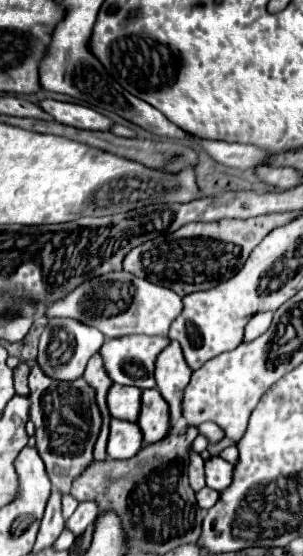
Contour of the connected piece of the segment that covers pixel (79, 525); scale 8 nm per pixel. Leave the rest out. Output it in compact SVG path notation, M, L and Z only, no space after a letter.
M82 501L82 503L78 505L78 509L74 511L74 515L66 521L66 525L68 525L76 535L80 535L88 525L94 523L96 515L98 515L98 503L96 503L96 501Z

